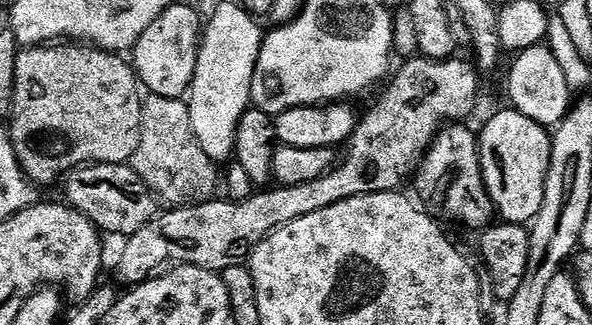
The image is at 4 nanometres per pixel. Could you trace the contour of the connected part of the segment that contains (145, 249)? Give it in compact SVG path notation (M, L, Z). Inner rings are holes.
M419 54L402 62L398 73L396 68L388 83L381 89L382 97L367 110L366 117L363 115L360 123L354 127L354 132L345 145L346 153L343 154L342 161L339 164L337 161L324 175L312 182L300 182L300 186L270 186L265 190L255 191L253 196L241 202L229 198L215 198L207 204L174 206L166 210L166 213L163 211L155 215L153 220L140 226L140 230L125 237L123 244L126 245L118 256L117 283L126 284L125 286L142 284L151 276L161 273L167 266L180 264L194 264L198 268L221 274L228 268L236 268L249 261L251 252L265 236L288 222L296 222L296 218L304 218L304 214L316 214L316 210L324 210L324 206L336 206L336 202L344 202L348 198L364 194L399 191L403 187L401 184L405 180L407 183L417 171L440 129L447 124L465 121L465 116L472 115L478 104L480 73L473 63L465 64L458 59L427 60Z

